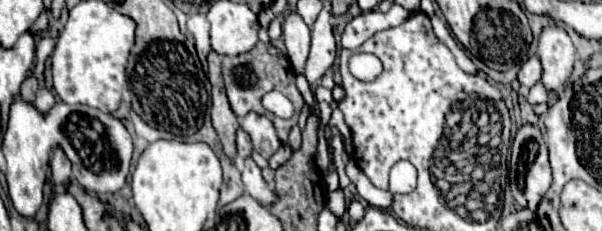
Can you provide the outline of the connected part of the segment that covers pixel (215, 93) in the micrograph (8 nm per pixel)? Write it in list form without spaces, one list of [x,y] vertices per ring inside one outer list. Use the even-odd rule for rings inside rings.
[[[209,53],[207,57],[209,63],[209,81],[211,81],[211,119],[213,119],[213,127],[223,143],[223,151],[229,157],[235,157],[237,147],[235,147],[235,131],[239,129],[237,117],[229,107],[227,95],[225,95],[225,87],[223,87],[223,77],[221,77],[221,57],[217,53]]]

